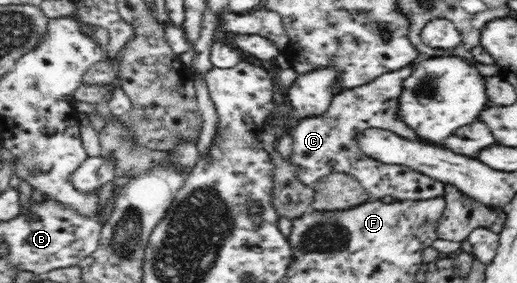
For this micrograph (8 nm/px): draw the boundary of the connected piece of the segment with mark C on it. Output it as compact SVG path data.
M414 62L414 64L409 64L409 66L401 68L401 70L386 72L375 80L369 81L367 84L356 86L355 88L344 89L333 97L329 108L321 114L321 116L311 116L311 118L302 118L299 120L298 124L289 134L292 138L293 154L291 154L289 160L287 160L287 162L295 167L299 181L303 182L305 185L311 186L318 180L321 180L323 176L331 174L331 172L342 172L343 174L354 176L367 191L371 200L381 199L384 196L391 196L391 198L394 198L396 201L427 200L432 199L433 197L444 198L444 183L441 181L436 181L434 178L431 178L431 176L420 173L405 165L378 164L374 159L371 159L370 156L367 156L357 144L357 134L361 134L361 132L370 128L390 130L397 136L406 138L407 140L415 140L415 138L418 138L417 133L409 126L406 126L397 115L398 96L401 94L403 81L407 79L408 76L411 76L415 63L416 62Z

